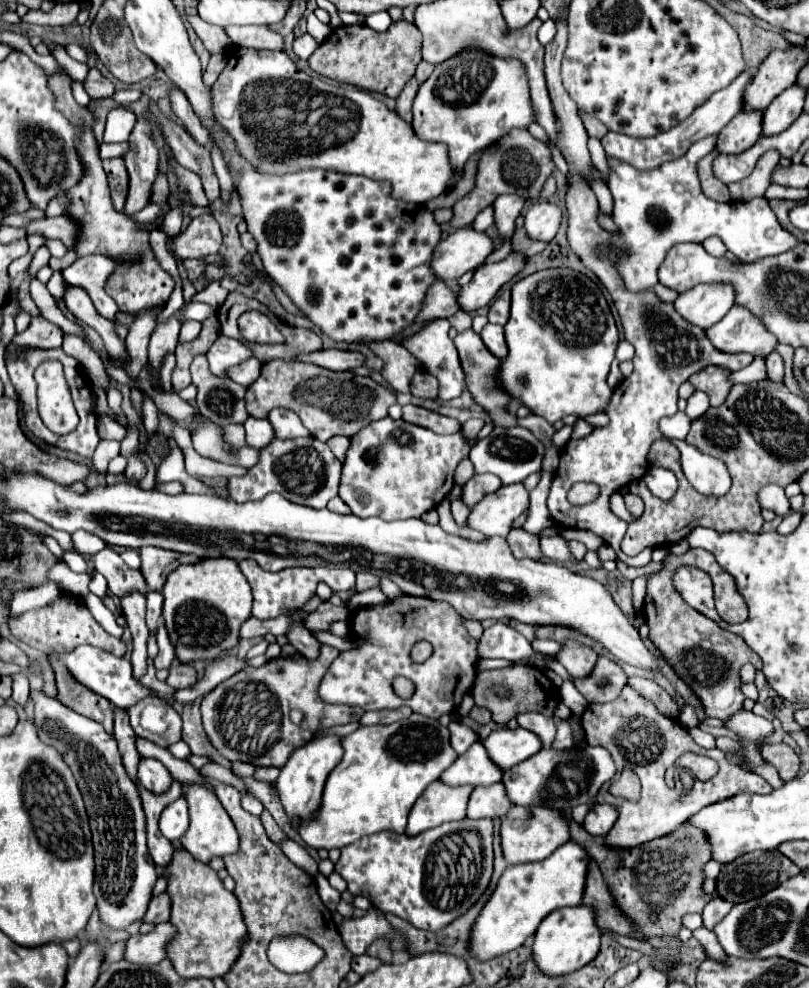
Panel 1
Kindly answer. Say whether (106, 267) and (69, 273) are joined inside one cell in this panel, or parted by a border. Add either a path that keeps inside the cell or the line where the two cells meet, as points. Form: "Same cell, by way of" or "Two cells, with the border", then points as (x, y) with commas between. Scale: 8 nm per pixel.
Same cell, by way of (89, 279)

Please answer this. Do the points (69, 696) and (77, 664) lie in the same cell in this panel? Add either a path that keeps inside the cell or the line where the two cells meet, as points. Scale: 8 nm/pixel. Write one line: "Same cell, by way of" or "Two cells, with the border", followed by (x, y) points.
Two cells, with the border (50, 656), (60, 661), (65, 666), (67, 673), (70, 673), (71, 677), (74, 677), (75, 681), (79, 682), (79, 685), (85, 686), (109, 701)

